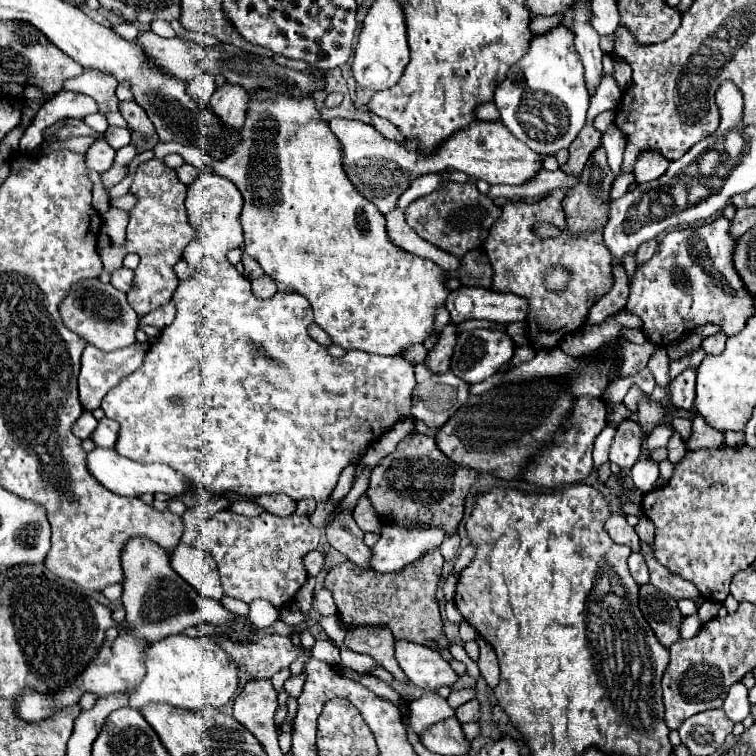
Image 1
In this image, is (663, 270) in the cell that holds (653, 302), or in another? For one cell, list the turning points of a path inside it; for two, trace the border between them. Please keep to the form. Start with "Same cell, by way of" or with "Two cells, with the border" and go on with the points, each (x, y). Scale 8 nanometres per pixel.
Same cell, by way of (658, 286)

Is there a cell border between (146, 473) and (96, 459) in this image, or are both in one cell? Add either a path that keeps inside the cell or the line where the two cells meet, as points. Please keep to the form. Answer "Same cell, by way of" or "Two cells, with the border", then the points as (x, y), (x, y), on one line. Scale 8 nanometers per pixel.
Same cell, by way of (121, 479)

